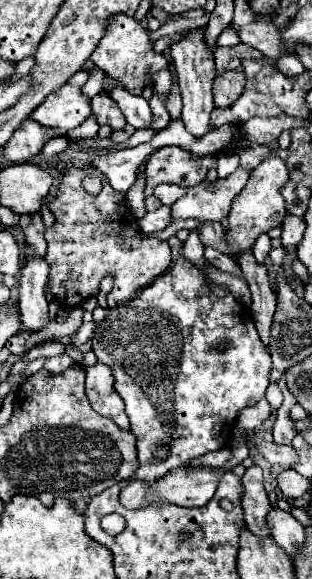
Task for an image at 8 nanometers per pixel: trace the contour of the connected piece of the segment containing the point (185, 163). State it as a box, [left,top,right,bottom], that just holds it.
[145,147,217,197]

